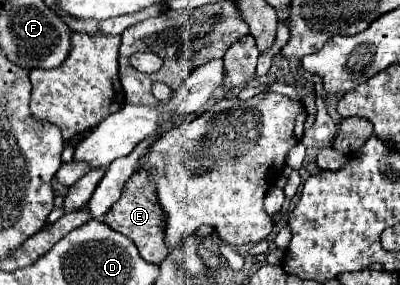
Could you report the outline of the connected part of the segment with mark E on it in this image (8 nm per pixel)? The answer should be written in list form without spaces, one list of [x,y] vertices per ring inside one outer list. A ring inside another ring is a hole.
[[[138,169],[124,185],[120,201],[106,213],[104,223],[112,227],[114,231],[120,231],[128,239],[132,239],[140,251],[140,257],[148,263],[160,263],[166,257],[166,245],[164,245],[164,213],[160,211],[158,197],[154,191],[154,185],[144,169]]]

